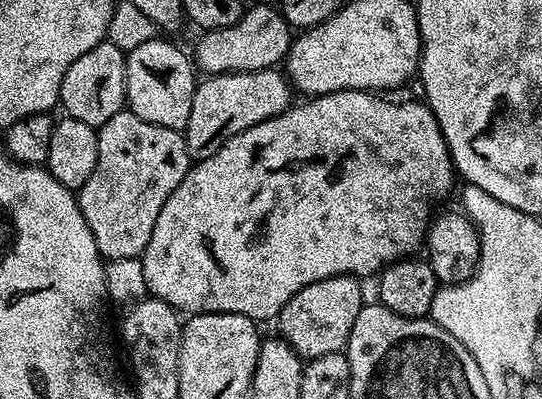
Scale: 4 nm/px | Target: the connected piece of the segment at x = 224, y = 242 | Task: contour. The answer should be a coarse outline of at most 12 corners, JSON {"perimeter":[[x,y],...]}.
{"perimeter":[[319,94],[194,162],[142,253],[187,315],[278,313],[426,241],[425,101]]}

